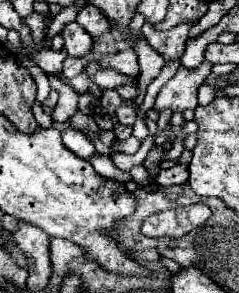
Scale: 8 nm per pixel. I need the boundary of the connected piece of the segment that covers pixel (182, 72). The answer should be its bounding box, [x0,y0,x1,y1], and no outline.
[154,63,210,113]

